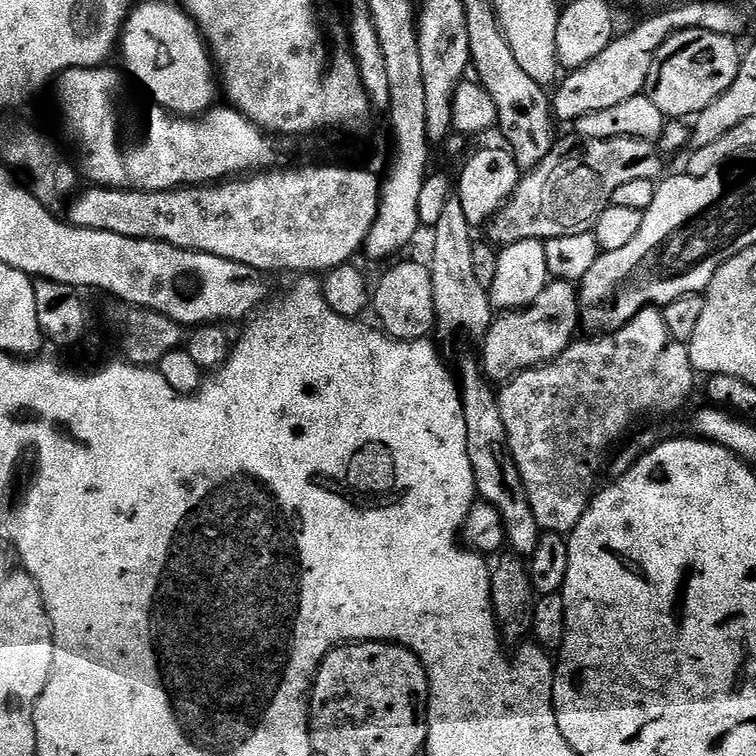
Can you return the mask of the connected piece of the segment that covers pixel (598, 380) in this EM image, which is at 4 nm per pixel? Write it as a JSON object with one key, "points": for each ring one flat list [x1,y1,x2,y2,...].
{"points":[[659,307,644,308,616,332,584,339,588,340,581,344,573,342,549,364,519,372,498,392,510,460,515,471,516,468,520,471,519,483,524,485,530,510,544,532,571,533,592,502,601,483,600,471,607,466,612,447,631,430,632,423,643,416,674,415,692,392,694,369,688,345,675,340,670,330,666,330,664,314]]}

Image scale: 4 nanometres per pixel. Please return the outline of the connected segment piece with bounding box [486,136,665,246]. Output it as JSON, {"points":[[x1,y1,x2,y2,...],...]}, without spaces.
{"points":[[610,138,609,140,557,139,555,146,540,160,539,166,525,171,520,184,504,207,492,217,487,225,487,239,493,245,503,246,523,240,553,240,570,234,586,234,595,229,598,218,610,207,614,190,626,182,643,180,659,181,665,175,663,155,656,156,658,148,653,141,638,138]]}

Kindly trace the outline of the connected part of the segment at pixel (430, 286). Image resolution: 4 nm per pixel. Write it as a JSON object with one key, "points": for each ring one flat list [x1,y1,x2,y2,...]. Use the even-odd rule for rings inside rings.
{"points":[[401,259,401,264,393,263,388,273,381,278,380,281,375,281,374,291,370,296,370,304,376,308,376,316,379,327,383,329,387,335,394,340,422,340,431,337,436,328,436,311,434,310,434,282,432,281,432,269,427,263,419,264,416,260]]}

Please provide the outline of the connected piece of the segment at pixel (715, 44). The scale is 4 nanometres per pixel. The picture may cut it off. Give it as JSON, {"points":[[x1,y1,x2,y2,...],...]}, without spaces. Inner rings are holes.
{"points":[[701,28,682,30,674,33,673,36,668,36,652,60,652,72,648,75,650,87,646,95,654,102,654,106,658,106,658,110,662,110,666,118,694,118,699,112,706,110,710,102,714,102,728,90,734,78,738,76,742,48,736,44,739,43,733,37,710,34,710,30]]}

